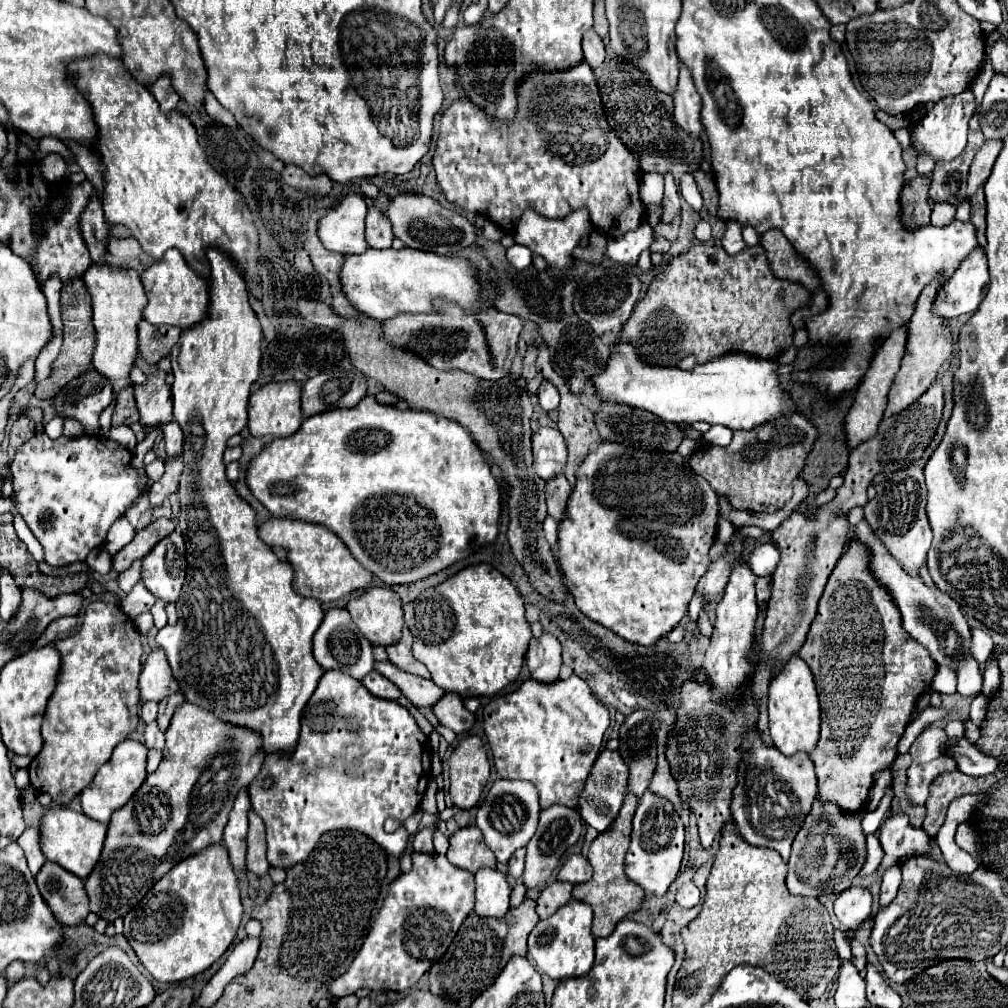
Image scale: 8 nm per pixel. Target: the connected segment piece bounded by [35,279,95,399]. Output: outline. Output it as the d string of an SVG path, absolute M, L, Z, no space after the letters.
M71 281L63 285L61 289L61 317L63 317L63 347L55 363L51 365L51 375L47 381L41 381L35 387L35 397L37 399L51 399L55 393L59 393L69 381L79 377L81 373L91 369L91 357L95 349L95 329L91 321L91 297L89 291L85 289L83 281Z

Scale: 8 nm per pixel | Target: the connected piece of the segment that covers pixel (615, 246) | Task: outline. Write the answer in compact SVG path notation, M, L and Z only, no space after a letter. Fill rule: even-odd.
M643 223L641 229L629 231L623 237L609 239L607 257L617 263L635 265L643 249L649 249L653 241L655 241L653 227L649 223Z

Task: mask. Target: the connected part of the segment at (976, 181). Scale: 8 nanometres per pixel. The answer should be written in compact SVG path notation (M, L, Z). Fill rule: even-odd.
M987 141L981 147L981 151L975 155L971 169L969 169L969 179L967 179L967 199L977 191L979 185L987 181L1001 147L1003 147L1003 141Z

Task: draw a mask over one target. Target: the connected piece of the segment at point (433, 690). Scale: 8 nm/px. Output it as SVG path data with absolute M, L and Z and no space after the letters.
M389 661L375 663L375 671L385 675L389 681L393 681L415 707L429 707L431 709L431 705L437 705L437 701L445 695L445 691L441 687L437 687L433 681L409 675L409 673L397 669L395 665L391 665Z

